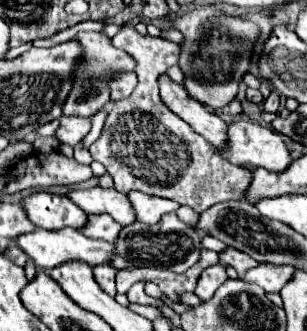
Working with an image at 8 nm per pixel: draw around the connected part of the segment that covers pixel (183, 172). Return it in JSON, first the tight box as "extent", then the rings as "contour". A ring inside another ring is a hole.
{"extent":[89,25,253,213],"contour":[[[123,25],[121,33],[111,41],[135,57],[135,73],[139,77],[135,91],[127,99],[121,99],[121,105],[113,105],[113,125],[121,125],[121,129],[113,129],[113,149],[105,149],[105,161],[101,161],[101,139],[89,147],[93,159],[103,163],[113,177],[115,189],[121,193],[143,191],[147,195],[173,199],[181,205],[189,205],[197,213],[223,201],[241,199],[253,175],[225,161],[209,141],[173,115],[161,101],[159,77],[171,65],[177,65],[179,45],[161,37],[141,37],[133,25]],[[117,109],[121,109],[121,113],[117,113]],[[117,117],[121,117],[121,121],[117,121]]]}

